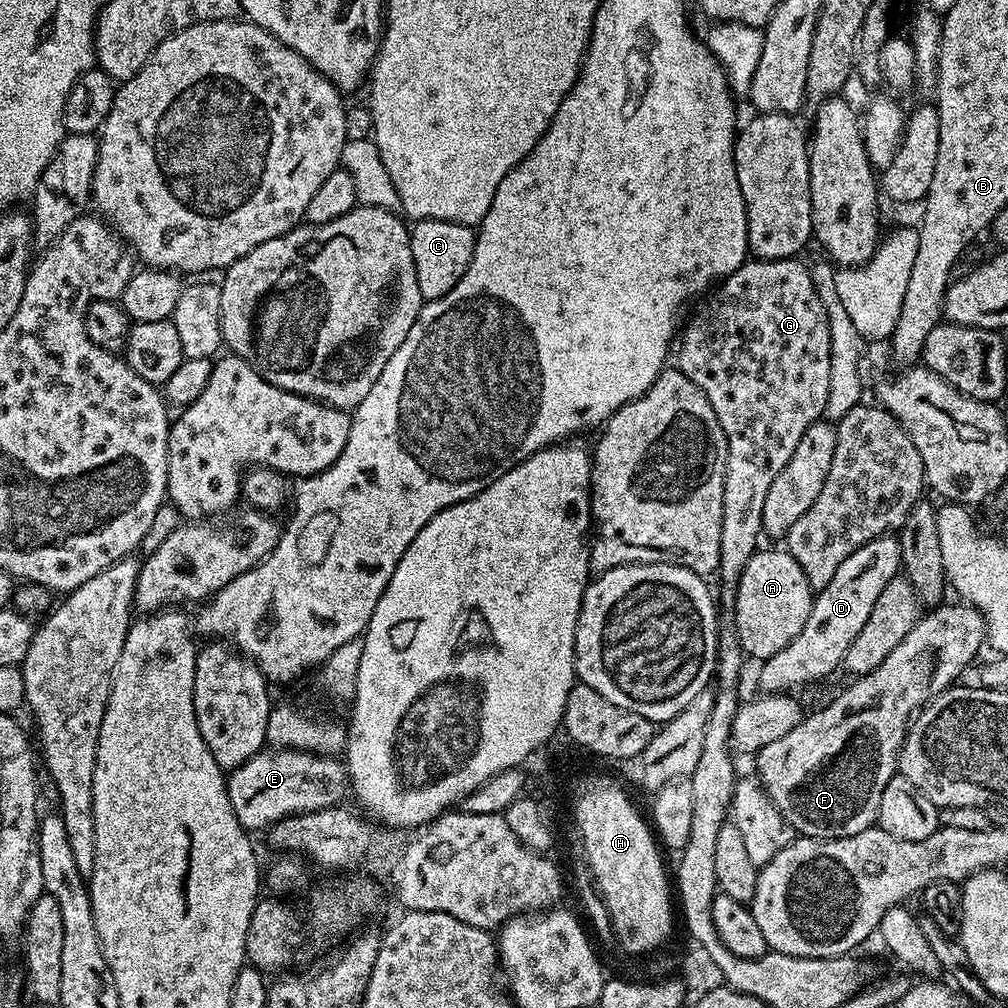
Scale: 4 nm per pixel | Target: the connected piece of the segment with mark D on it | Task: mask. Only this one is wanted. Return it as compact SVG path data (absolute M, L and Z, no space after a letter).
M895 535L879 536L877 540L866 542L838 570L834 570L834 578L825 588L815 593L810 618L806 618L806 626L802 626L802 634L790 642L778 654L759 665L760 692L764 694L784 694L799 684L808 684L811 680L820 680L839 669L844 663L844 655L852 649L854 638L858 638L858 630L866 626L866 618L870 618L870 610L874 610L874 602L878 602L878 594L886 590L886 586L901 571L900 542Z

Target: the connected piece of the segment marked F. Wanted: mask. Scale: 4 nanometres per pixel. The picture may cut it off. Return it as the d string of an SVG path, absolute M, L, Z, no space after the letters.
M965 602L948 603L933 607L917 620L910 634L906 634L906 638L902 638L902 642L890 650L882 666L867 676L853 679L853 684L841 696L834 697L817 712L809 711L788 734L755 753L755 771L760 783L786 822L790 822L792 829L800 836L812 836L815 840L837 840L858 834L877 823L882 790L886 790L890 778L897 775L900 747L904 745L909 724L933 696L945 692L959 681L956 679L963 674L964 667L986 644L983 614Z

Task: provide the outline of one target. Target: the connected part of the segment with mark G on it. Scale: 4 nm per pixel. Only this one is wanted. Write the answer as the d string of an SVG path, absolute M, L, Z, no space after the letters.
M800 258L790 260L749 259L739 270L724 277L719 287L715 289L717 292L697 310L696 317L685 328L683 325L682 335L678 340L678 348L680 344L680 361L678 361L680 372L686 374L686 378L690 378L690 382L694 382L694 386L698 386L698 390L702 390L702 394L706 394L706 398L710 398L710 406L714 406L714 414L726 434L726 442L728 443L726 482L722 494L722 542L720 543L720 567L718 569L718 577L720 576L721 582L724 583L720 592L718 588L718 604L721 609L735 609L736 584L742 578L742 570L746 570L746 562L750 562L750 558L758 551L756 539L762 536L764 526L762 506L766 506L766 490L770 490L770 482L774 482L774 478L778 478L782 466L786 466L786 462L790 462L790 454L794 454L794 446L798 446L802 434L806 434L806 430L810 430L810 426L821 419L827 410L831 364L830 325L827 321L826 306L822 304L818 290L815 289L809 265L804 265L802 261L803 259Z

